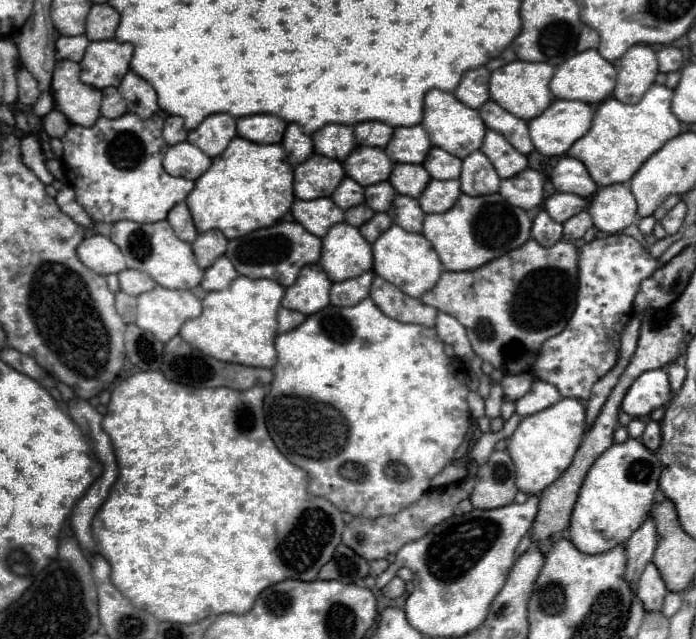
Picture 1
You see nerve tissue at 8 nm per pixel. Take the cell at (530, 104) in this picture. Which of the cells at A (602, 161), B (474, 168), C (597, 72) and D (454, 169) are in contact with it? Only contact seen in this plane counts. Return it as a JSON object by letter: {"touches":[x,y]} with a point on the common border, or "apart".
{"A":"apart","B":"apart","C":{"touches":[549,82]},"D":"apart"}

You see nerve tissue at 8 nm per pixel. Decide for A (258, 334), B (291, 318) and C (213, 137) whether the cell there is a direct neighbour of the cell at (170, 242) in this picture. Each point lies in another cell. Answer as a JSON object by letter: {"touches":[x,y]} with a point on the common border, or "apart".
{"A":{"touches":[186,288]},"B":"apart","C":"apart"}

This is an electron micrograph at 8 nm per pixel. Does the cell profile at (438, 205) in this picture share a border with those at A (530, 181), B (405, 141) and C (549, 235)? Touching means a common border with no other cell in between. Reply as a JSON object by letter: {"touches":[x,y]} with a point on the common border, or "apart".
{"A":"apart","B":"apart","C":"apart"}

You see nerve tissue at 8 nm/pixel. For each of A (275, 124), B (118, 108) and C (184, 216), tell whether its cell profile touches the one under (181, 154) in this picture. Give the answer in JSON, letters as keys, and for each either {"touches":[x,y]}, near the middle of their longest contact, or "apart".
{"A":"apart","B":"apart","C":"apart"}

